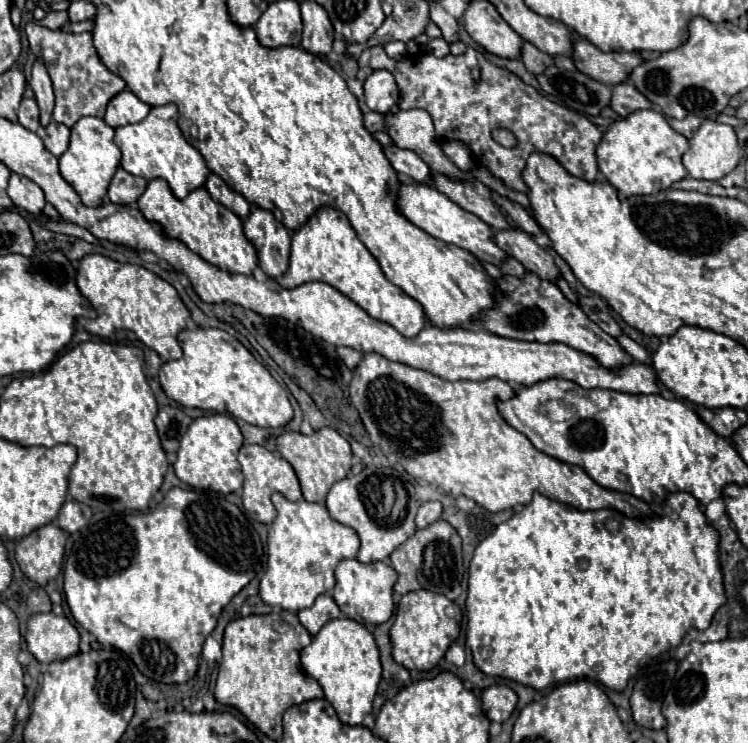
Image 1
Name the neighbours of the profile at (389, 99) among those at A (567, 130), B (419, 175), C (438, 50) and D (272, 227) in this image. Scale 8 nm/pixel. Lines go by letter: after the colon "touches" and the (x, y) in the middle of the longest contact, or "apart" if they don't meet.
A: touches (392, 77)
B: apart
C: apart
D: apart

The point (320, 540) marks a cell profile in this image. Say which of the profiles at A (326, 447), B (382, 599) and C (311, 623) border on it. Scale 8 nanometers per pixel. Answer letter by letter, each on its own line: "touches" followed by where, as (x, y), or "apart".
A: touches (313, 501)
B: touches (336, 568)
C: touches (314, 601)

